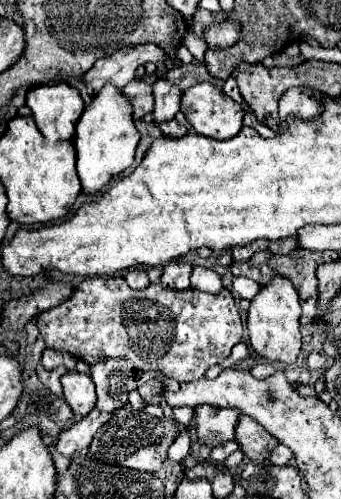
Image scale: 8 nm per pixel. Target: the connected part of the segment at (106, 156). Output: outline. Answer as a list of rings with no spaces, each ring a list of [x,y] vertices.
[[[106,85],[100,93],[94,95],[92,103],[84,109],[78,125],[76,125],[76,135],[74,135],[74,147],[76,147],[76,157],[78,157],[78,177],[82,191],[92,197],[96,195],[112,177],[122,173],[134,163],[134,153],[136,145],[140,141],[140,135],[134,127],[132,119],[132,107],[122,95],[120,89]]]

